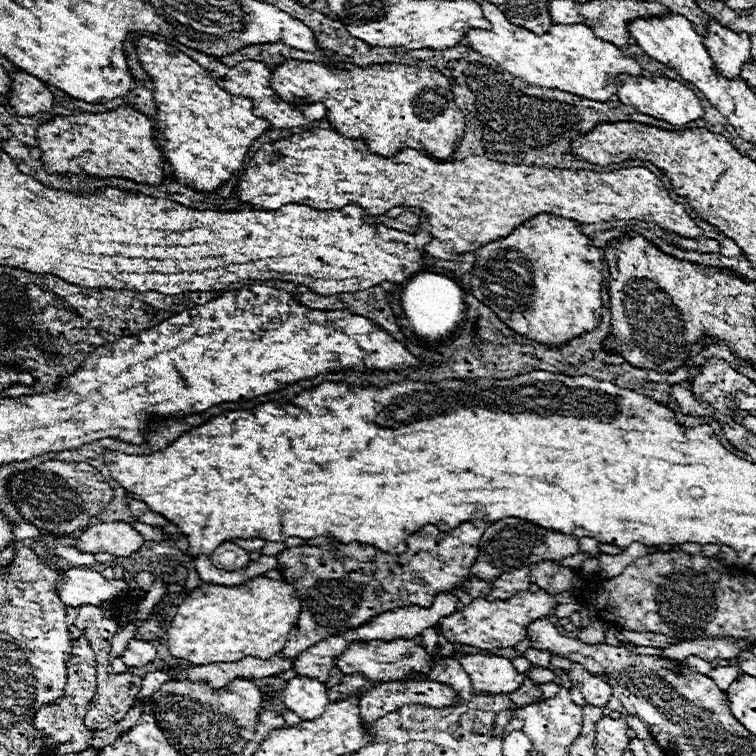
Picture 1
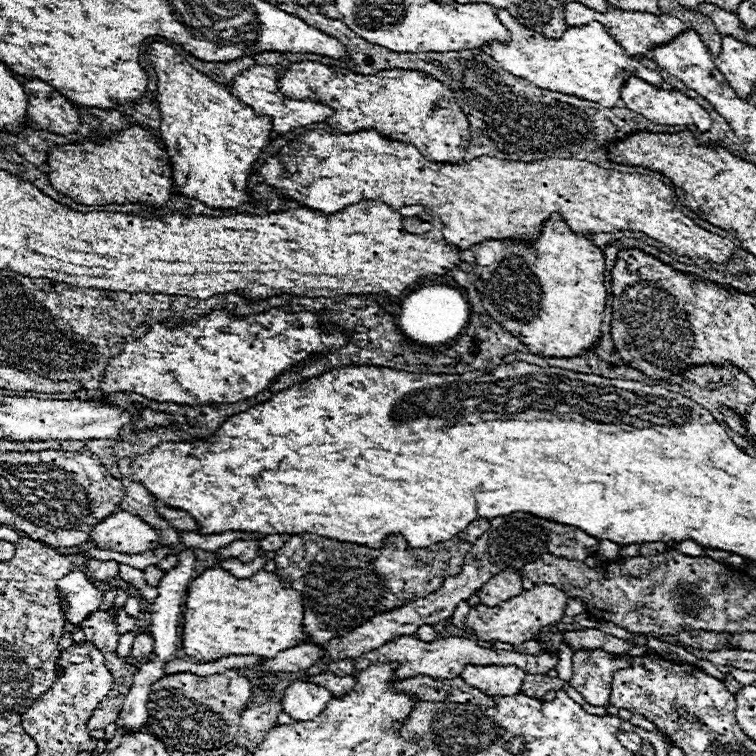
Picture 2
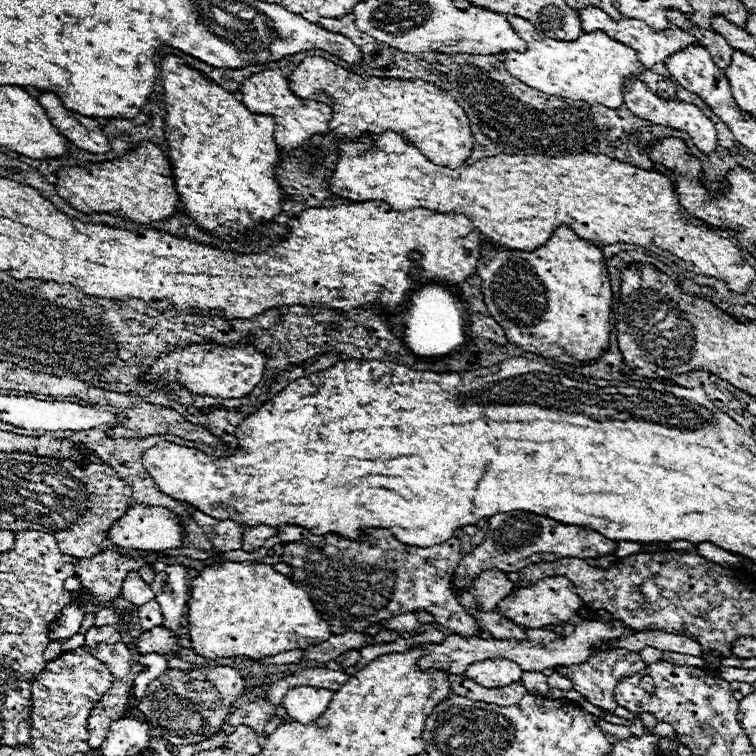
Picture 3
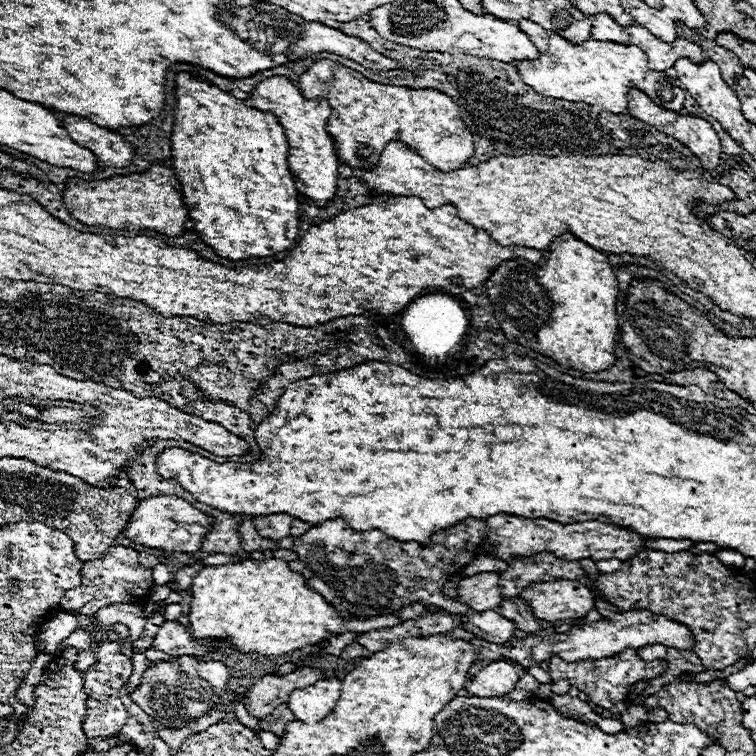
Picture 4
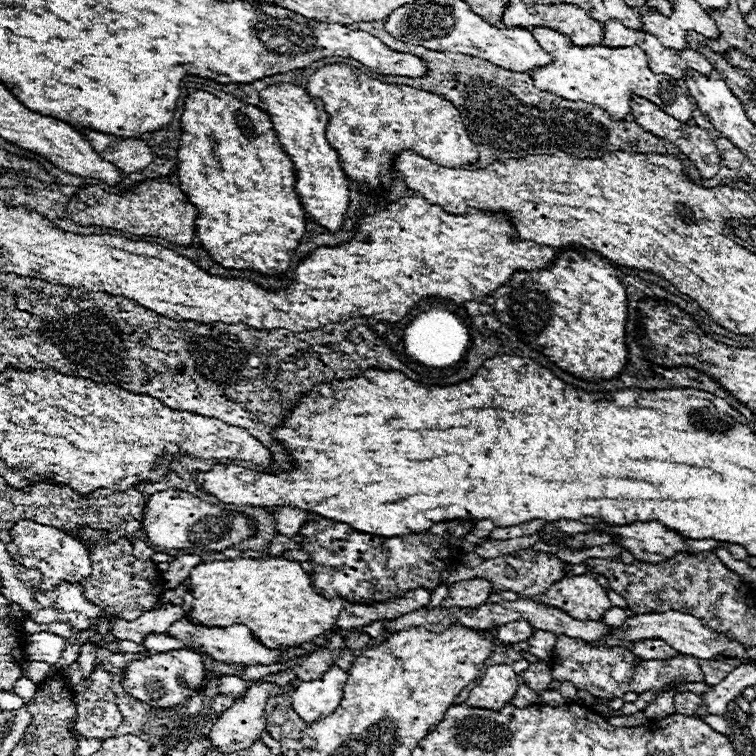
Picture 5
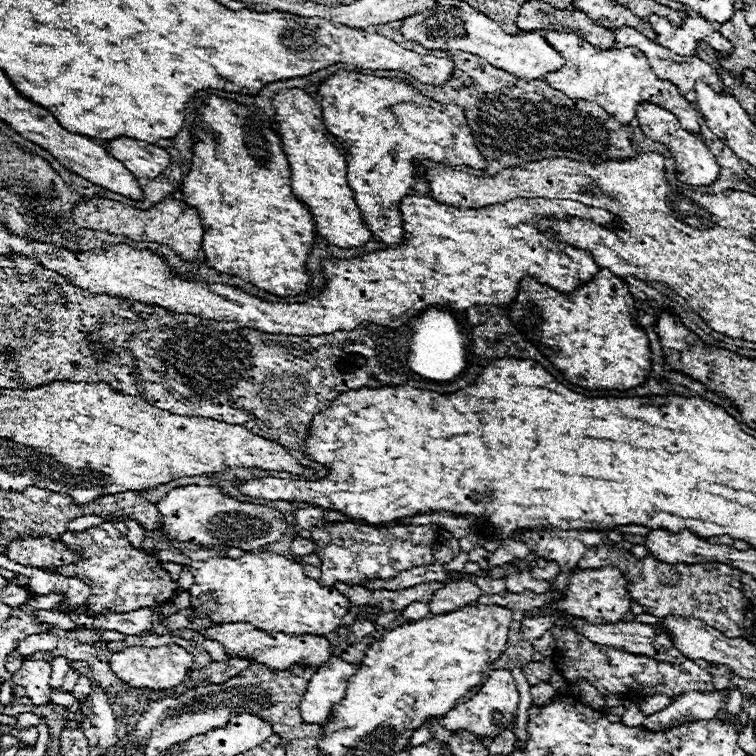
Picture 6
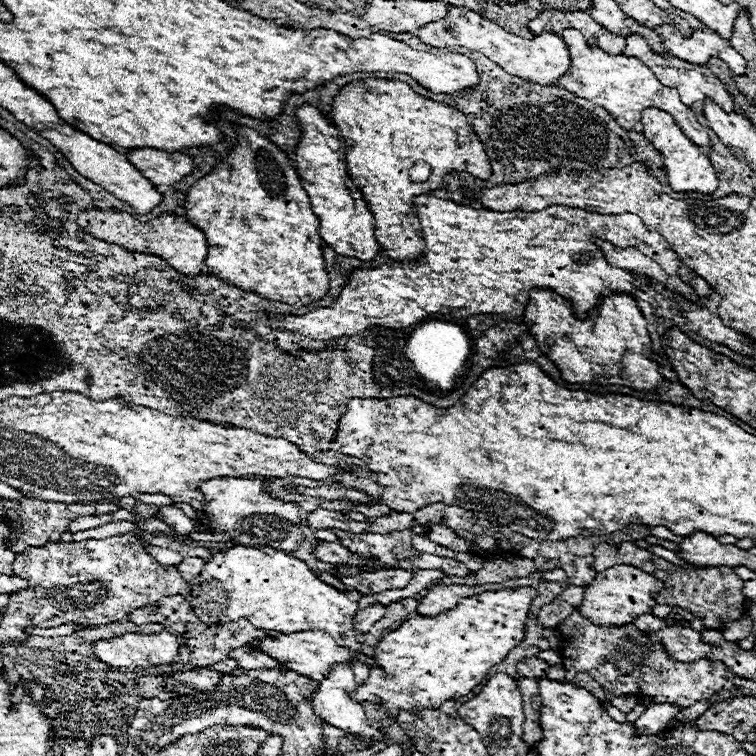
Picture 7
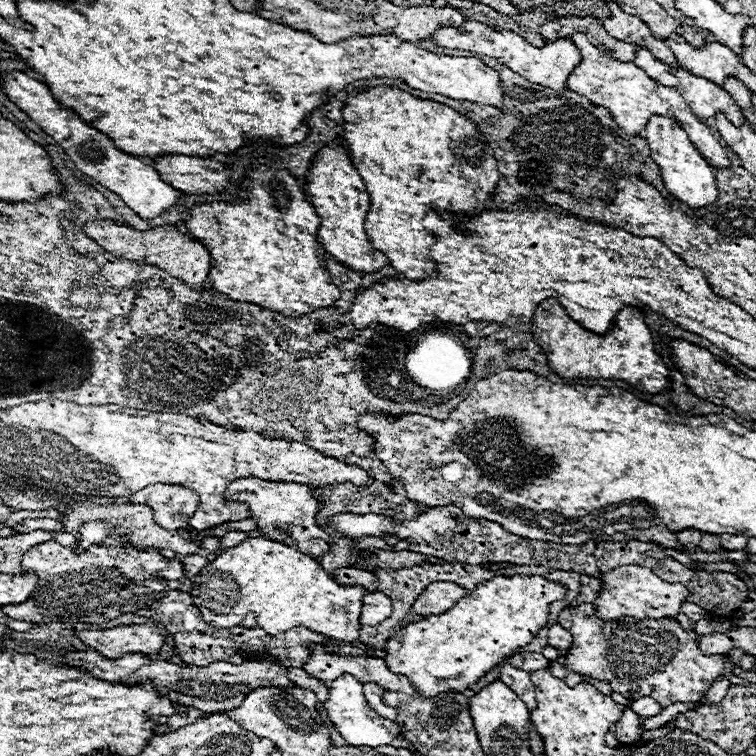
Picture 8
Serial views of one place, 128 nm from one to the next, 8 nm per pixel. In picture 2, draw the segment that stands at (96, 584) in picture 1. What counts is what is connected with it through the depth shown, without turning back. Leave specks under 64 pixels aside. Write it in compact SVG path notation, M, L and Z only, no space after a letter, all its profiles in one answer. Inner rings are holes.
M80 570L70 572L58 580L58 592L62 596L62 610L70 624L80 628L80 624L98 610L102 602L102 592L94 586L94 582Z

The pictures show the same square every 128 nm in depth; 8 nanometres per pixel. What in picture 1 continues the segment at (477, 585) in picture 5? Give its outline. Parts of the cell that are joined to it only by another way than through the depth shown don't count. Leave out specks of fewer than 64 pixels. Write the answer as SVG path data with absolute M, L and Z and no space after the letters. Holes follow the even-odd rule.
M520 568L520 570L510 570L504 572L502 576L498 576L498 580L492 580L492 590L490 594L486 594L486 600L494 602L494 600L508 600L510 596L528 590L530 586L530 568Z

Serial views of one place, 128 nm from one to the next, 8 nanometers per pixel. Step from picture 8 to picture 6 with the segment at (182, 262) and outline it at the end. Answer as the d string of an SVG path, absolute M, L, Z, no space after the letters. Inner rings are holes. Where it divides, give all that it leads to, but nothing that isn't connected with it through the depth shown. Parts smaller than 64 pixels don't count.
M92 198L92 200L84 200L84 202L76 204L72 210L72 218L80 228L108 232L108 234L124 234L136 242L164 244L176 256L180 256L184 262L190 262L190 260L194 262L202 248L204 228L200 224L198 212L176 198L166 198L166 200L158 202L156 206L152 206L150 210L138 210L138 208L126 206L122 202L106 200L106 198Z

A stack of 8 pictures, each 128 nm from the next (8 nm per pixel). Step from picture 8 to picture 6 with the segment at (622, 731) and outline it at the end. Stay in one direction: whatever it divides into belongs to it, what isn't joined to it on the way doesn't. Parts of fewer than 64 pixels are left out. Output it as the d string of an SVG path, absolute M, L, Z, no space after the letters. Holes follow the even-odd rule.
M716 690L706 694L698 694L698 692L682 694L664 710L646 716L642 726L646 730L658 732L690 720L710 720L718 716L718 712L722 712L722 706L724 706L722 698L724 698L724 692L716 692Z

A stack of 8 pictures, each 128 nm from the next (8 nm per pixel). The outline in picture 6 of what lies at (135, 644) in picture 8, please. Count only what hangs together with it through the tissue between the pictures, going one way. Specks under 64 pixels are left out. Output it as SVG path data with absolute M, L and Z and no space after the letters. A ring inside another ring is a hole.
M178 644L158 646L158 648L146 648L146 646L128 646L122 652L110 652L110 668L112 672L126 684L136 688L152 688L152 690L164 690L178 686L186 672L192 666L192 654L188 654Z

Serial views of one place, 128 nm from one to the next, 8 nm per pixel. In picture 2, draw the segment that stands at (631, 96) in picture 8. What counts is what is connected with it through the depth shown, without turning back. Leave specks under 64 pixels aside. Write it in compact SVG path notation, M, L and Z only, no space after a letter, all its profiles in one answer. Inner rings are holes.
M498 10L498 18L502 24L506 24L506 28L510 28L510 44L488 44L484 52L488 52L506 72L520 76L538 88L592 100L612 108L620 100L624 76L636 76L650 82L654 88L662 88L664 84L664 78L656 70L650 70L640 60L626 56L624 48L614 42L600 22L590 22L588 26L580 28L572 26L560 40L552 40L534 30L528 30L506 10Z

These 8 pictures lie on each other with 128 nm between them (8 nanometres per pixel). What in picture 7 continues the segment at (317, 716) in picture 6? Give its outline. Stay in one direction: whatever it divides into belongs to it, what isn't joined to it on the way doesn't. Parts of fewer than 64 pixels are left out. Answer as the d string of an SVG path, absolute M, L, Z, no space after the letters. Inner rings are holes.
M334 664L332 674L320 682L320 686L314 694L314 700L312 700L312 708L314 708L316 716L320 716L324 722L328 722L328 724L332 724L348 734L366 734L370 738L370 744L374 744L382 738L382 732L368 724L364 706L358 706L358 702L352 698L352 692L356 692L354 672L344 664Z

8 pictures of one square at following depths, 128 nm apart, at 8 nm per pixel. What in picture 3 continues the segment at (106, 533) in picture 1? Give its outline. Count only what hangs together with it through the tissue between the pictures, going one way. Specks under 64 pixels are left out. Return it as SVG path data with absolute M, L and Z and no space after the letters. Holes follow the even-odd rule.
M142 504L130 506L128 512L108 532L108 540L112 540L112 544L132 550L154 550L154 552L182 548L182 538L184 528L174 512L170 512L164 506L142 506Z

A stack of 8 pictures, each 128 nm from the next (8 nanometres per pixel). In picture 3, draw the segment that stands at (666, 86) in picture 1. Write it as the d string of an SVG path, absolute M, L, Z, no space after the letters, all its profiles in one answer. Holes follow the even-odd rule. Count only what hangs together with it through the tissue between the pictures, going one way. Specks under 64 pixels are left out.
M628 80L626 82L626 88L624 88L624 104L626 108L642 118L642 120L650 120L654 124L660 124L660 126L666 126L666 128L676 128L676 130L682 130L686 132L692 142L698 146L700 152L704 154L712 154L718 146L718 138L716 138L716 128L714 128L714 122L710 118L706 118L694 104L686 104L686 102L678 102L678 100L662 100L658 96L654 96L646 84L642 84L640 80Z

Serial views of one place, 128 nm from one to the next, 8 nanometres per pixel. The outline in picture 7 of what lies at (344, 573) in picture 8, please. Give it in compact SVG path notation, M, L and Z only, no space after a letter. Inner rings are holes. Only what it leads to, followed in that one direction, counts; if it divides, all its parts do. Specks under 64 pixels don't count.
M318 562L316 568L320 572L326 572L338 578L346 588L354 588L362 594L380 594L384 590L404 588L408 580L414 576L414 572L408 572L408 570L386 570L386 572L380 570L380 572L362 572L356 576L342 576L340 572L336 572L334 564L328 564L328 562Z

